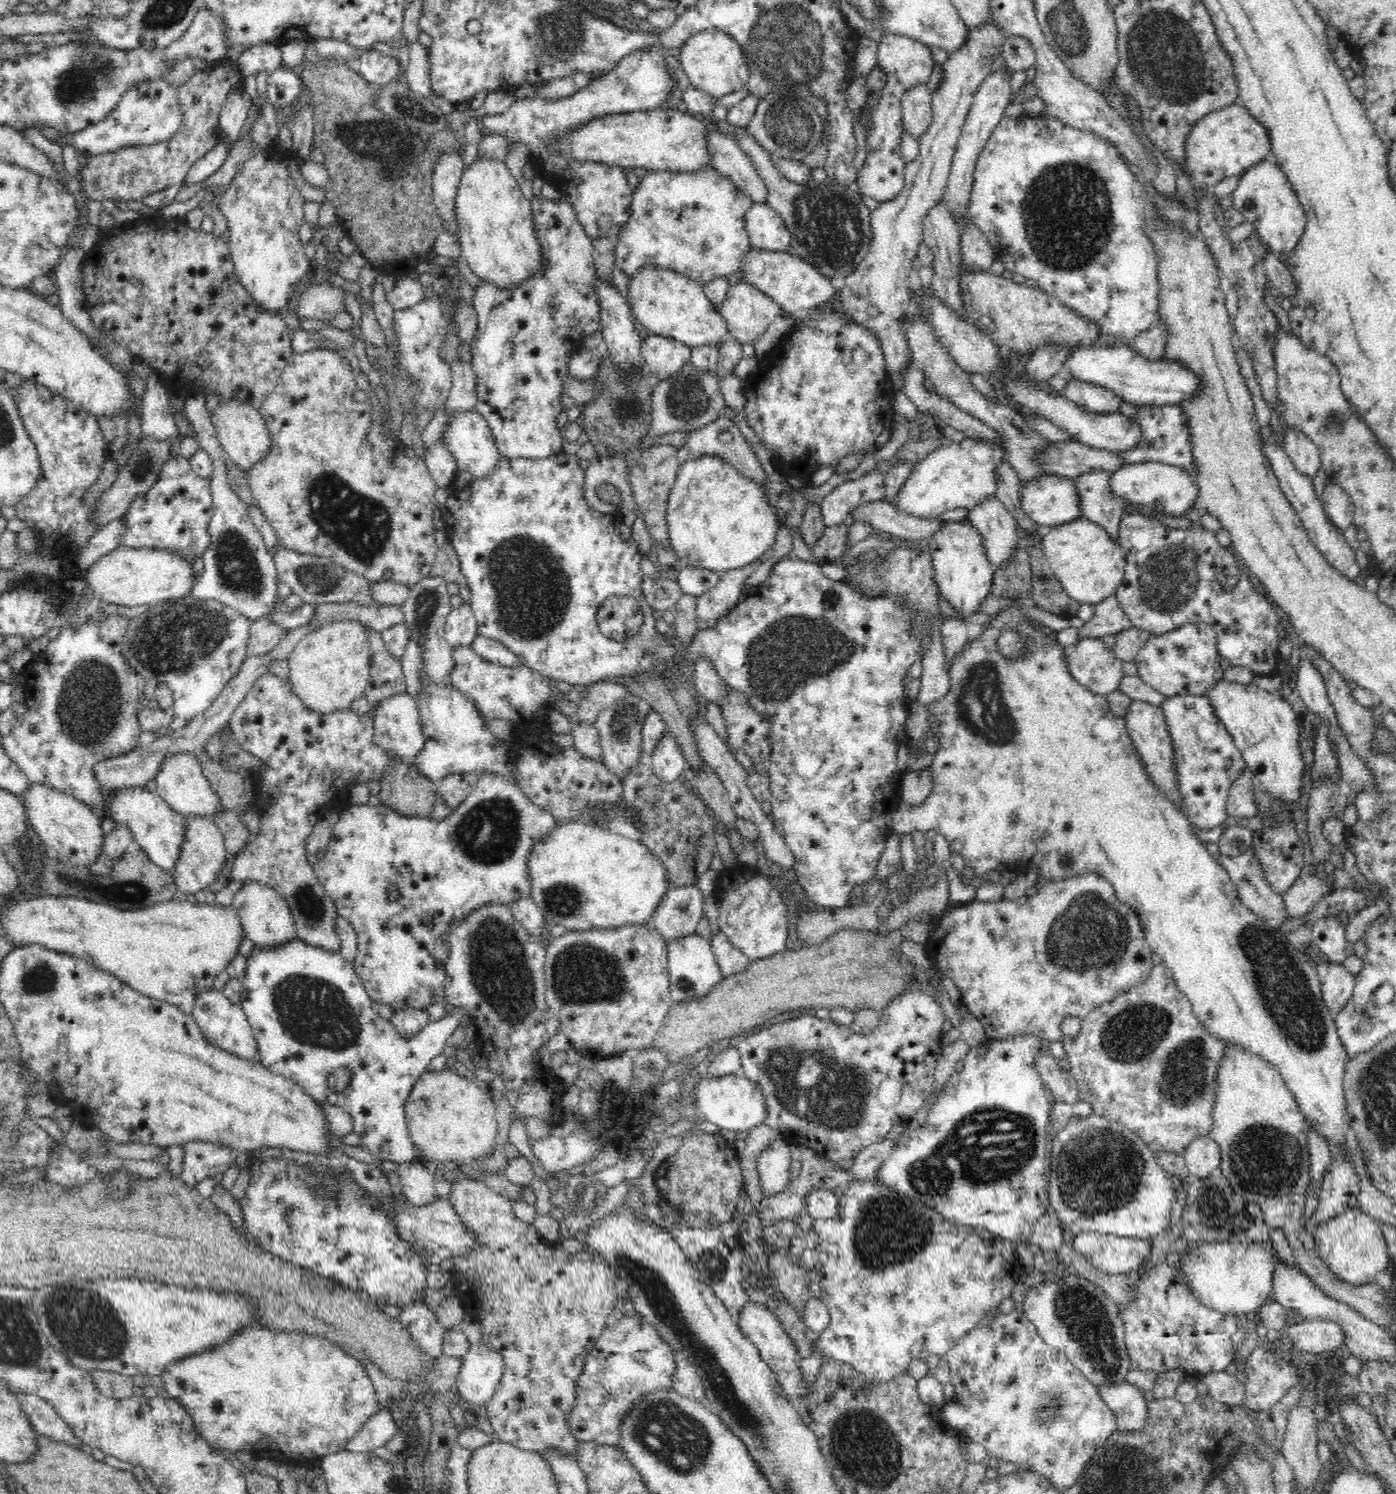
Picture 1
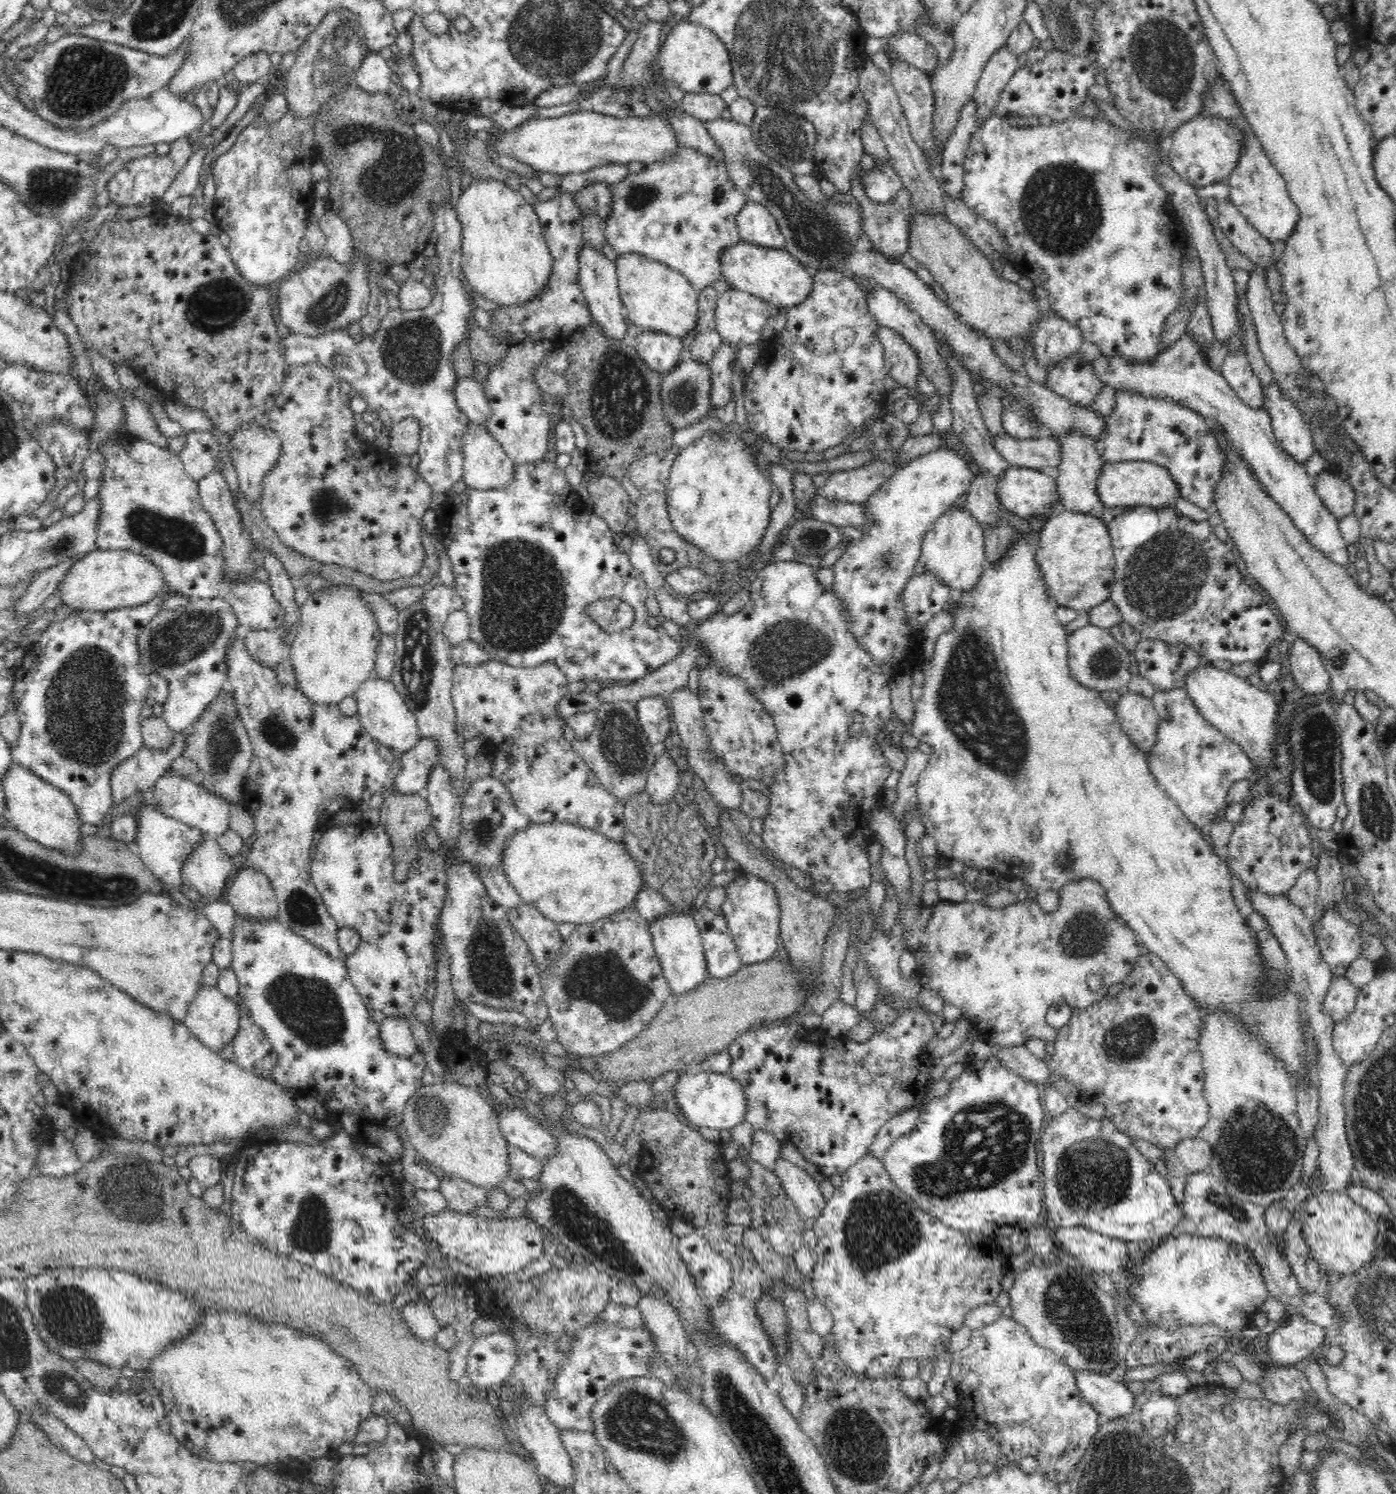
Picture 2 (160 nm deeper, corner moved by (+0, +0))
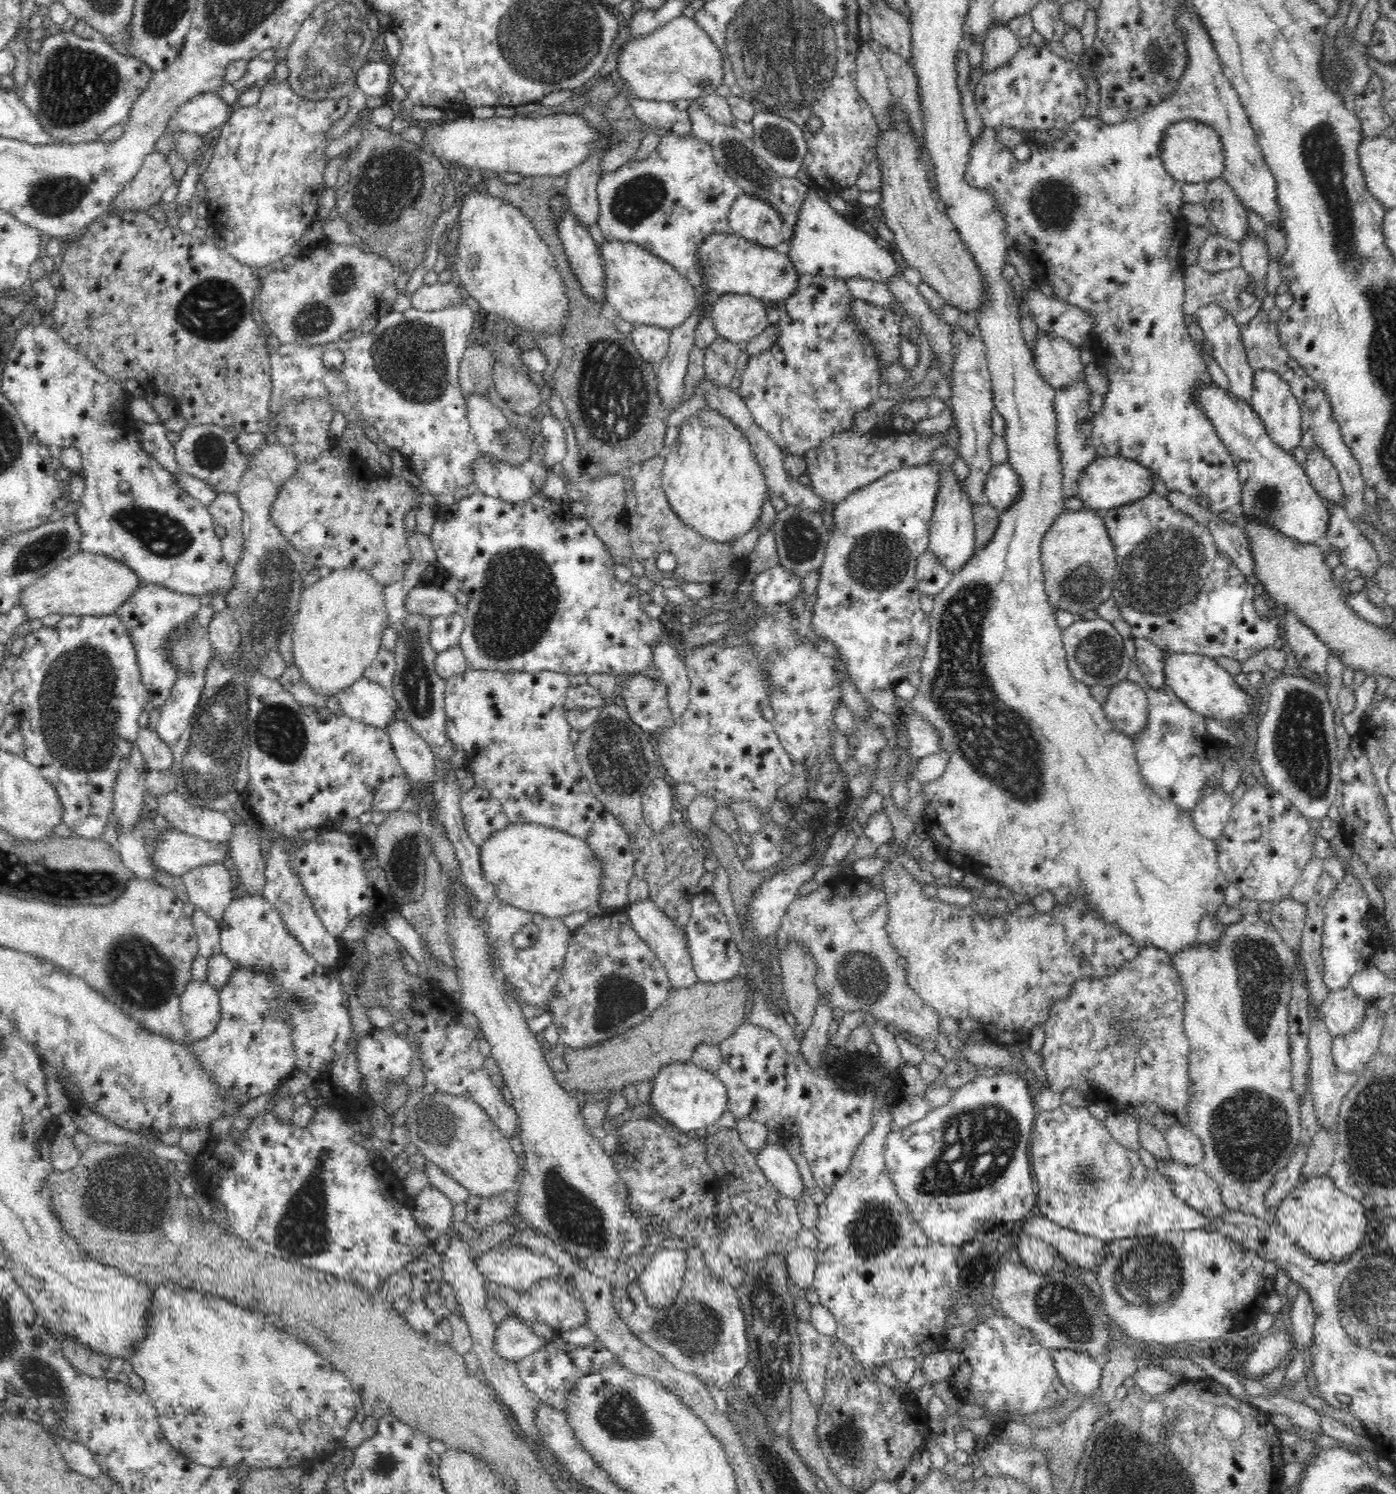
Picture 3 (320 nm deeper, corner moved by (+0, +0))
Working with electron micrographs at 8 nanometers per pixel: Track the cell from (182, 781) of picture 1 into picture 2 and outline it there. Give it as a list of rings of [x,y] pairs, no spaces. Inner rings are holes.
[[[165,774],[156,781],[152,789],[159,811],[164,812],[166,816],[194,828],[199,828],[203,833],[212,837],[218,837],[230,828],[230,804],[223,798],[208,792],[190,777]]]

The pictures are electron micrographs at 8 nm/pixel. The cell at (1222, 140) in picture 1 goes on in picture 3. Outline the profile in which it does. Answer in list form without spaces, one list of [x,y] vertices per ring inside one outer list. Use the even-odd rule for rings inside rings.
[[[1184,120],[1166,127],[1159,151],[1168,174],[1179,183],[1197,183],[1223,177],[1224,149],[1220,137],[1211,126],[1203,122]]]

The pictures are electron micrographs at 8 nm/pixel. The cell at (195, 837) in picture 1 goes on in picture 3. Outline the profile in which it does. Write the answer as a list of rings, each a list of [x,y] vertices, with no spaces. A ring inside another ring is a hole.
[[[204,864],[181,876],[189,901],[210,919],[220,922],[229,908],[232,895],[232,878],[228,869],[220,864]]]

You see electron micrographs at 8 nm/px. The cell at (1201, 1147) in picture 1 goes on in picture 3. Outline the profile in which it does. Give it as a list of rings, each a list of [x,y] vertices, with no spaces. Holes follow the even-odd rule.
[[[1174,1125],[1163,1135],[1174,1161],[1190,1166],[1201,1167],[1203,1165],[1204,1147],[1202,1141],[1188,1126]]]

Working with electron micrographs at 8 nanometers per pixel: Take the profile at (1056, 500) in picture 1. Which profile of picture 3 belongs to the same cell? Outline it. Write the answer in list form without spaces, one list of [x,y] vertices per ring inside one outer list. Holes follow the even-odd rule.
[[[1002,463],[992,466],[990,474],[986,477],[984,482],[984,493],[986,493],[989,506],[1005,511],[1010,508],[1020,492],[1022,492],[1022,483],[1018,473],[1014,472],[1010,463]]]

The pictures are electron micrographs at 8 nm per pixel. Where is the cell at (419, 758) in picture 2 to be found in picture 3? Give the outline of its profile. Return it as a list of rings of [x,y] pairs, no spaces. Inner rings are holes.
[[[403,772],[400,776],[385,780],[374,793],[370,812],[383,812],[386,815],[394,810],[401,810],[407,804],[411,788],[412,784]]]

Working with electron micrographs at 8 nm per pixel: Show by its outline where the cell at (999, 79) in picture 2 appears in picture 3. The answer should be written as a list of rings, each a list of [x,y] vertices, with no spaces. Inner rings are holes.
[[[994,24],[988,27],[983,40],[982,67],[989,76],[995,70],[1010,62],[1020,48],[1020,38],[1016,36],[1008,24]]]

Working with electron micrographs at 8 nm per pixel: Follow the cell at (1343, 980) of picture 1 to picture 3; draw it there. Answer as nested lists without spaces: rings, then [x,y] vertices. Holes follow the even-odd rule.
[[[1350,988],[1330,991],[1321,1004],[1320,1013],[1330,1037],[1334,1039],[1347,1036],[1358,1028],[1364,1020],[1366,1000],[1355,994]]]

